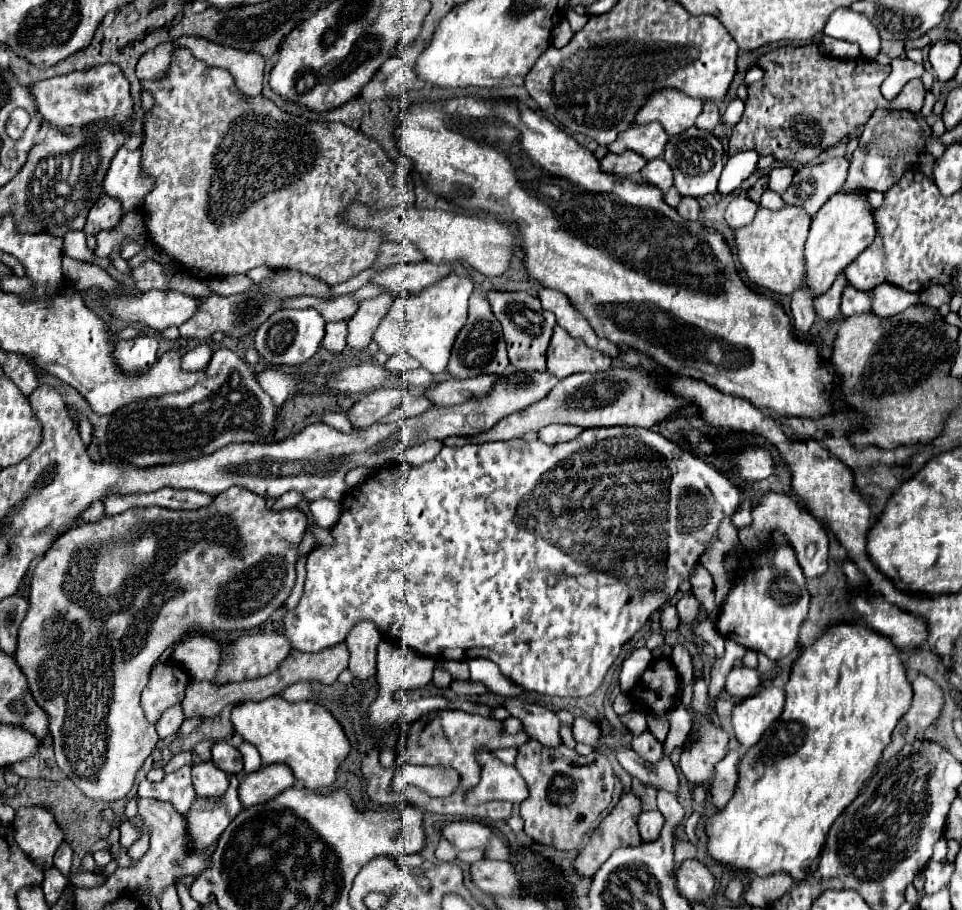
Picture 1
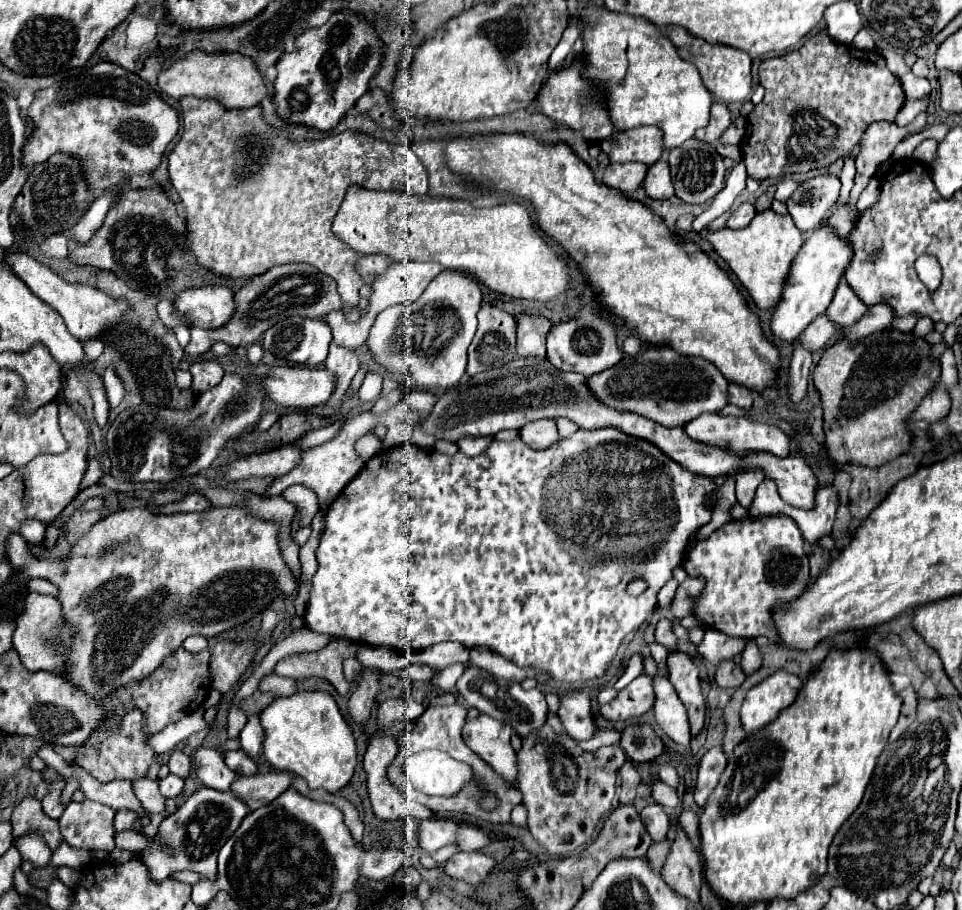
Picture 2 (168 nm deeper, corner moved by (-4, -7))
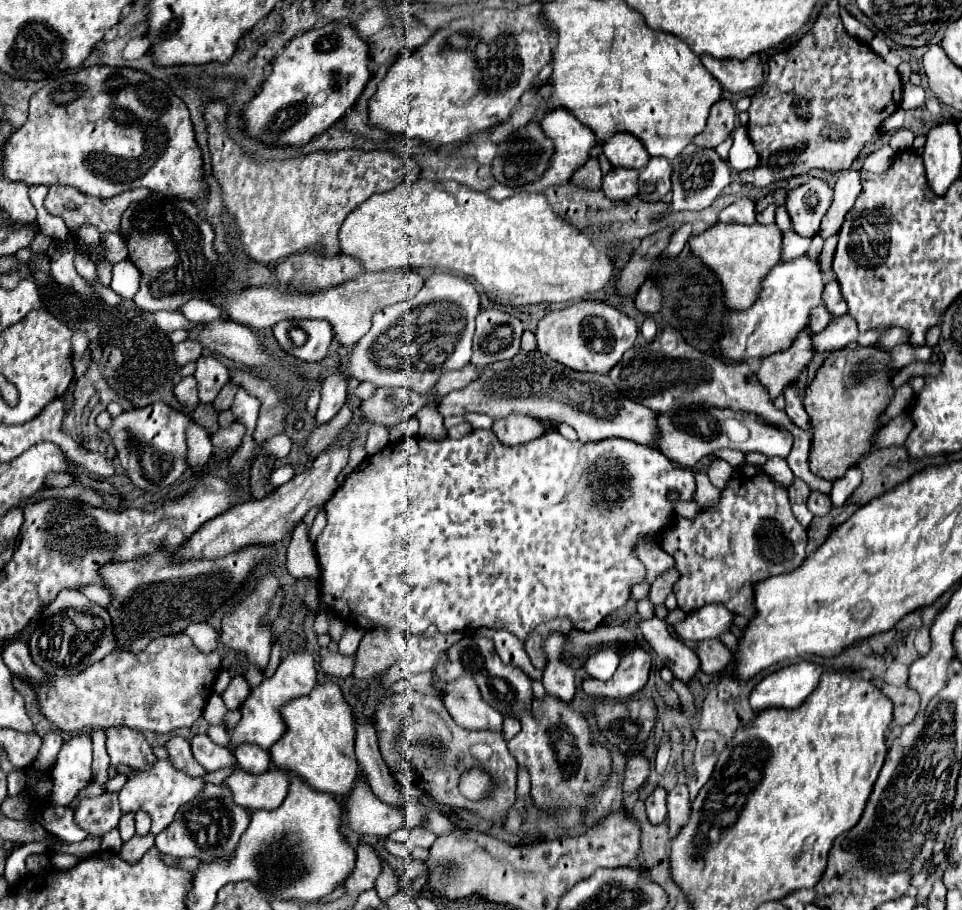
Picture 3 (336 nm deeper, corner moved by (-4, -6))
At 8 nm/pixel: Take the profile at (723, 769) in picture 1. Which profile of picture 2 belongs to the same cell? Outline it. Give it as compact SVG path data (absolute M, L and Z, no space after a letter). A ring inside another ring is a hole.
M712 747L702 755L698 763L698 779L694 787L694 801L698 807L706 805L706 799L712 793L712 789L718 785L718 779L724 773L724 767L726 767L726 755L722 747Z

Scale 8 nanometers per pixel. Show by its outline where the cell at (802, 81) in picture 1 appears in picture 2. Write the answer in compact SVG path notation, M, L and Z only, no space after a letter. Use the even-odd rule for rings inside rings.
M820 31L818 35L814 35L812 39L808 39L798 51L792 51L792 53L786 53L784 57L772 57L772 59L764 59L760 63L760 85L764 87L764 99L760 105L756 105L752 109L752 113L748 115L748 129L746 129L746 137L744 137L744 143L742 143L742 155L744 155L744 163L748 167L748 177L752 179L768 179L768 177L782 177L788 173L788 165L790 165L790 173L804 173L804 171L810 171L814 167L822 167L824 161L834 161L836 155L838 157L848 157L854 147L862 141L862 135L864 131L868 129L870 123L874 121L894 121L896 113L902 109L904 105L904 91L900 87L900 81L898 77L894 77L888 69L886 69L886 61L884 57L878 53L878 51L860 51L860 49L852 49L848 45L842 45L842 43L836 43L828 37L828 31Z

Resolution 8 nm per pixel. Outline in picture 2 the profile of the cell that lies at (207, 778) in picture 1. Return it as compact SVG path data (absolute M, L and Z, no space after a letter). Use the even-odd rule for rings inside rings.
M198 747L194 751L194 769L202 785L218 791L228 791L236 779L236 773L224 763L224 755L212 747Z

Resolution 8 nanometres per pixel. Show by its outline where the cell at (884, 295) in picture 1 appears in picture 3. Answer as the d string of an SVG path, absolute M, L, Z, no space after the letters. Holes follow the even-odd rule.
M840 316L840 318L832 318L832 322L828 324L826 330L822 330L820 334L814 334L814 348L816 352L828 352L828 350L838 350L848 346L850 342L856 342L858 338L858 328L856 328L856 320L852 320L852 316Z

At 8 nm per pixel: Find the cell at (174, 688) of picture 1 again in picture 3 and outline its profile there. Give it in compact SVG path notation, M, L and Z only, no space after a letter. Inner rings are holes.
M174 634L152 640L148 648L140 654L128 654L128 652L112 652L104 660L96 662L94 666L84 668L80 674L64 676L64 678L48 678L42 682L30 682L26 680L34 694L36 704L46 720L50 720L60 732L76 734L76 732L88 732L94 730L108 730L108 728L136 728L138 732L156 732L156 734L168 734L182 726L192 726L200 716L202 710L212 696L212 684L220 672L220 654L214 650L210 654L200 652L192 640L186 634Z

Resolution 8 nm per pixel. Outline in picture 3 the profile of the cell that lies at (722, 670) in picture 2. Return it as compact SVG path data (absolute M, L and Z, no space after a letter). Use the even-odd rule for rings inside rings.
M704 640L696 646L696 654L700 658L700 668L706 674L722 674L734 662L734 654L720 640Z

